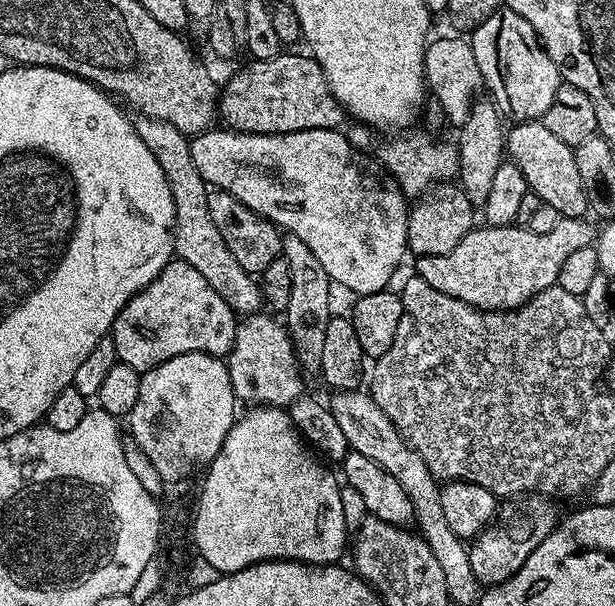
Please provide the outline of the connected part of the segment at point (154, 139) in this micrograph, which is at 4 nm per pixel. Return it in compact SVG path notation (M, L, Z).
M141 115L135 121L136 132L150 146L154 158L164 171L164 177L172 188L172 197L176 203L176 250L175 255L185 260L226 302L231 306L232 311L237 314L256 314L262 308L262 293L259 283L254 279L253 273L242 270L230 254L230 246L222 242L222 234L218 234L218 226L210 218L210 206L208 205L209 185L205 183L198 170L195 169L191 157L191 146L189 137L178 131L170 122L151 120L149 116Z

